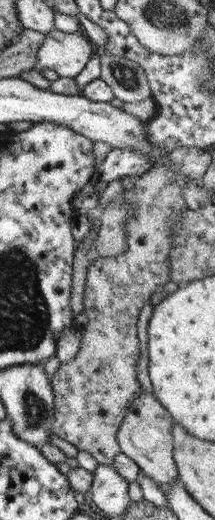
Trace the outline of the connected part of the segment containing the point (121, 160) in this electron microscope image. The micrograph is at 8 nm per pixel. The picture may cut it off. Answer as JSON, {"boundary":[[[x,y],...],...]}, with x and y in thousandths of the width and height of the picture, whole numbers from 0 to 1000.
{"boundary":[[[526,283],[451,323],[456,342],[479,350],[577,338],[642,340],[702,323],[702,312],[609,287]]]}

